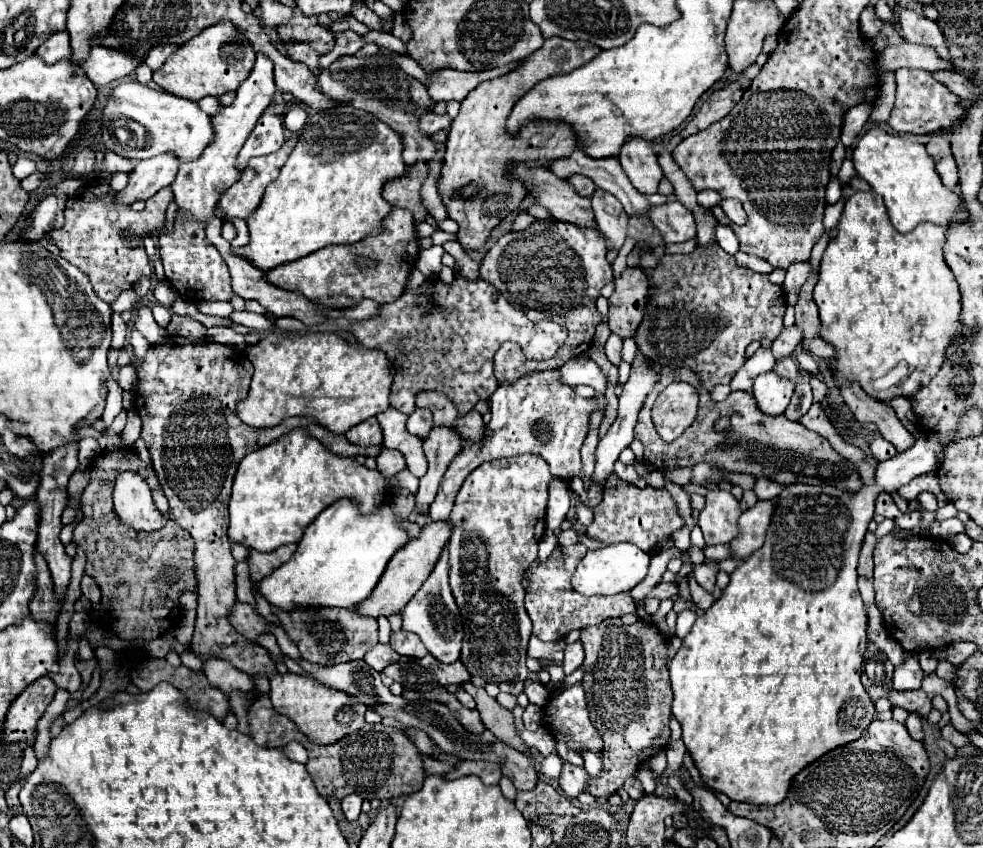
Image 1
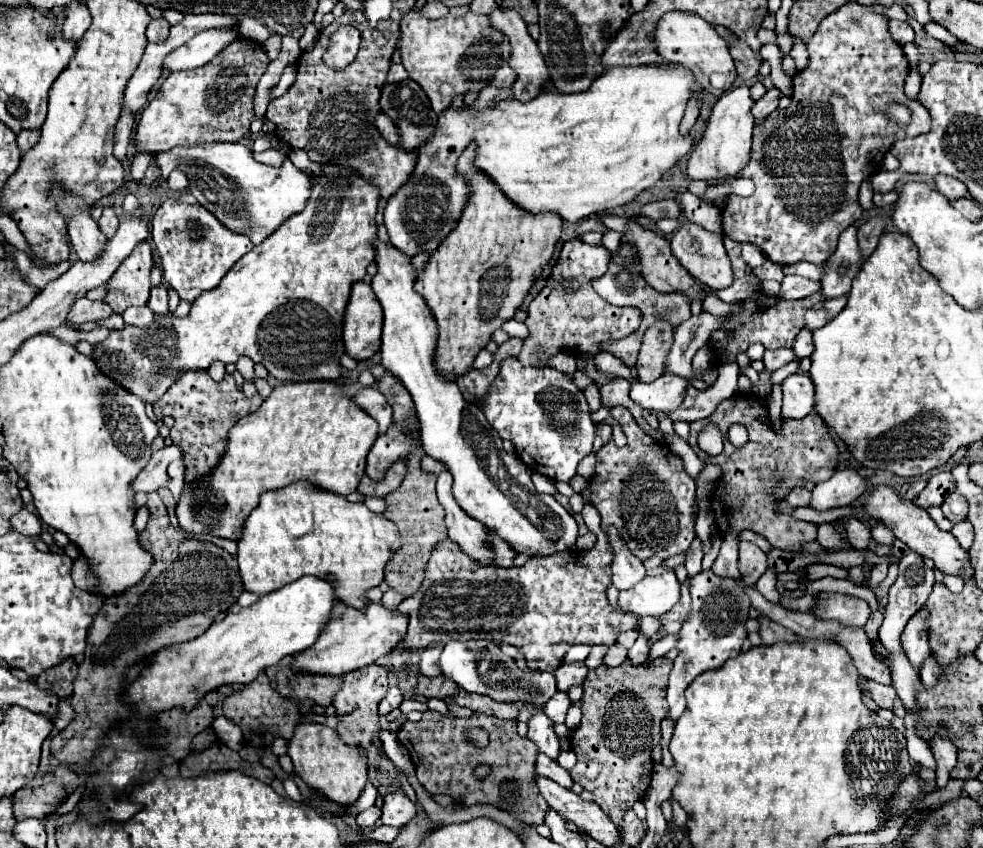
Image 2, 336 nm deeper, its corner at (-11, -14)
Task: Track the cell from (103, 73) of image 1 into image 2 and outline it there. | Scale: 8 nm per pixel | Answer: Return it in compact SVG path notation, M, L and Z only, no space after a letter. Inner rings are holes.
M201 31L193 39L189 39L179 49L171 51L165 57L163 71L187 71L197 69L203 63L209 63L223 47L227 47L239 33L231 31Z

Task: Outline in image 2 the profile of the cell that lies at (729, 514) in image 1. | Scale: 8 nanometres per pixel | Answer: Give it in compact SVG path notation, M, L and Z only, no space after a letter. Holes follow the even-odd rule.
M751 541L739 543L739 571L747 587L753 587L757 579L767 571L767 555Z

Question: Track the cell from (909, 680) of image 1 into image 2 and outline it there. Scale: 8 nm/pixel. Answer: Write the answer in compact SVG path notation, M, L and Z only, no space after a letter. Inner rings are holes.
M917 611L917 615L913 615L913 619L907 623L903 635L901 635L905 653L909 657L909 663L913 663L913 667L921 669L925 659L929 659L931 649L927 645L927 623L925 623L925 611Z

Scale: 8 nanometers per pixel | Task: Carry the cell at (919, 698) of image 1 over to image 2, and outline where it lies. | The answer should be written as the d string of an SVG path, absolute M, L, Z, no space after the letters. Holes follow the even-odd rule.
M867 681L861 685L873 699L879 707L885 707L885 709L891 709L895 699L897 699L897 693L893 691L893 687L885 687L881 683L873 683L873 681Z

